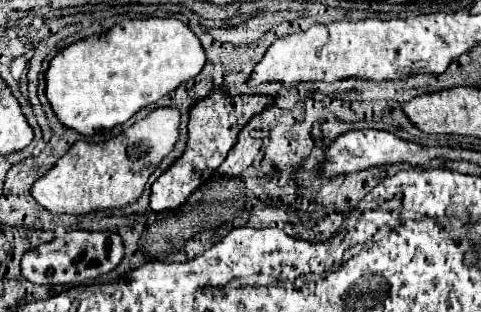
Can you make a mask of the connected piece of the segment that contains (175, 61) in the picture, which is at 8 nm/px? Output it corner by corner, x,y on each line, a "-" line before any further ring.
145,18
125,20
103,34
95,34
69,44
49,64
45,74
45,96
59,118
59,122
83,136
93,136
99,130
111,130
117,124
127,122
141,108
167,96
173,88
185,80
197,76
205,66
205,52
199,38
175,18

